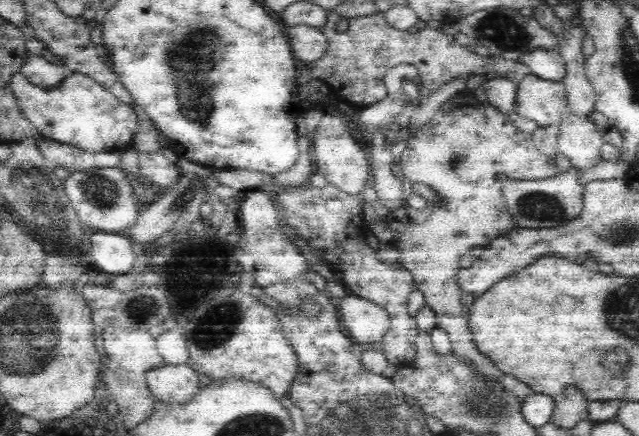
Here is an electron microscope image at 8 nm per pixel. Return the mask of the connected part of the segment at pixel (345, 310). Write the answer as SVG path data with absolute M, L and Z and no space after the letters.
M347 295L340 303L343 331L356 344L382 341L391 321L388 312L379 305L356 295Z

